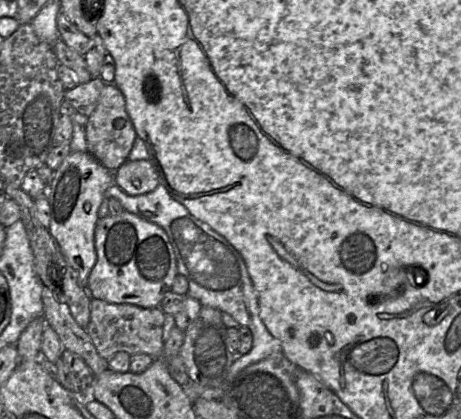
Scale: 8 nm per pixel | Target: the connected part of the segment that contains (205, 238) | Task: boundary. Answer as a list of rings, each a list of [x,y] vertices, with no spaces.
[[[113,183],[106,194],[109,199],[117,198],[125,211],[163,228],[176,256],[178,274],[188,280],[188,296],[199,301],[202,306],[229,314],[240,326],[251,330],[253,347],[247,354],[235,357],[227,374],[227,386],[245,367],[282,353],[280,341],[272,336],[260,318],[257,292],[242,256],[223,236],[195,218],[183,204],[169,195],[162,183],[153,191],[136,196],[126,194]]]

